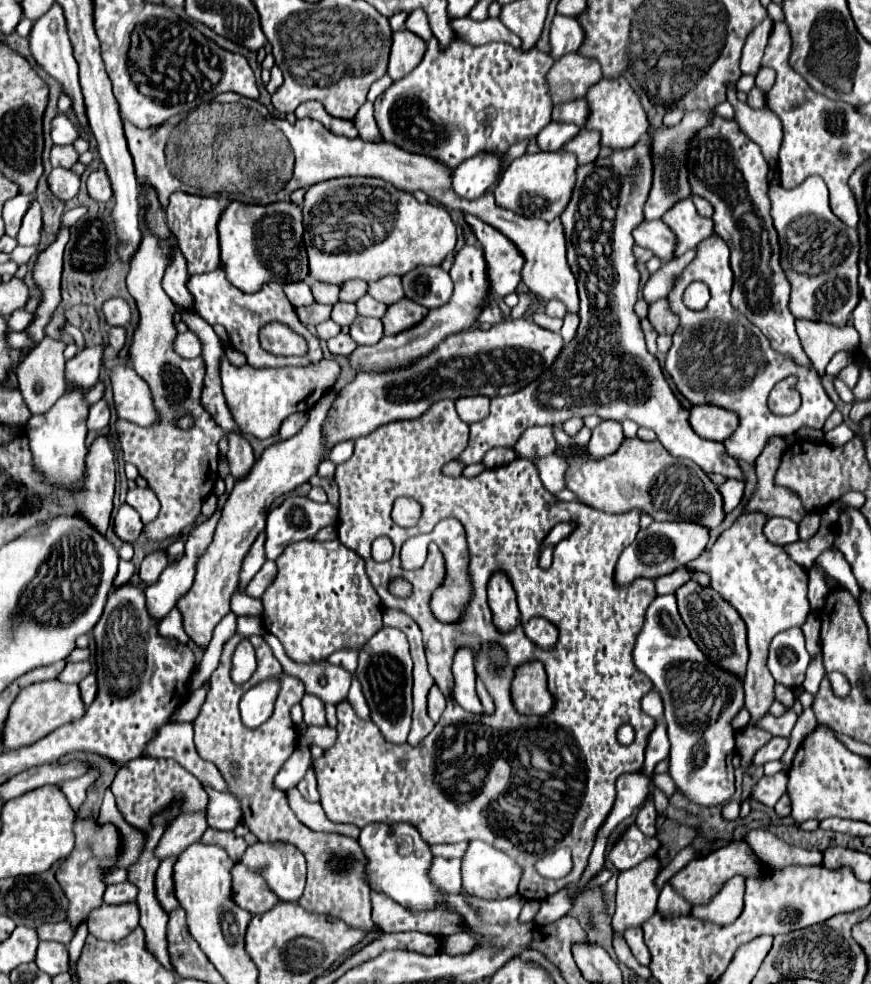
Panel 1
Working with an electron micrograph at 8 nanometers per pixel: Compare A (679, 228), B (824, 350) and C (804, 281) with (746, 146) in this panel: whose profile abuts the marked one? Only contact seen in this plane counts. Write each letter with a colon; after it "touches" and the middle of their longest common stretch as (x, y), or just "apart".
A: touches (713, 225)
B: touches (802, 346)
C: touches (779, 253)

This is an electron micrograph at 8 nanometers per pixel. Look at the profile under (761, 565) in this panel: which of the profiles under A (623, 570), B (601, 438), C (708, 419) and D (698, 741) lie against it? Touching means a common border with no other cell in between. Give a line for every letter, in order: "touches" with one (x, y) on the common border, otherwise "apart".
A: touches (694, 559)
B: apart
C: apart
D: touches (743, 702)

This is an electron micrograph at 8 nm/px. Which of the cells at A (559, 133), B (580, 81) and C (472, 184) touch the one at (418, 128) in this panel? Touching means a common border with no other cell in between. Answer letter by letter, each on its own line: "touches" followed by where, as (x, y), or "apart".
A: touches (542, 128)
B: touches (547, 85)
C: touches (476, 156)

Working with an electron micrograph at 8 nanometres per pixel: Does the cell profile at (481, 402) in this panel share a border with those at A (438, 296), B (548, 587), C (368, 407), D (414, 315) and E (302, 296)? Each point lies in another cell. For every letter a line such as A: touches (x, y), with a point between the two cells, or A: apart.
A: apart
B: touches (458, 415)
C: touches (472, 395)
D: apart
E: apart

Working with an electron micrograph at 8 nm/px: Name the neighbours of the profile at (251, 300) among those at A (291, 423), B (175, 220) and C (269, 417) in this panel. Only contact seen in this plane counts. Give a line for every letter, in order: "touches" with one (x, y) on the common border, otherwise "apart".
A: apart
B: touches (205, 273)
C: touches (286, 366)

